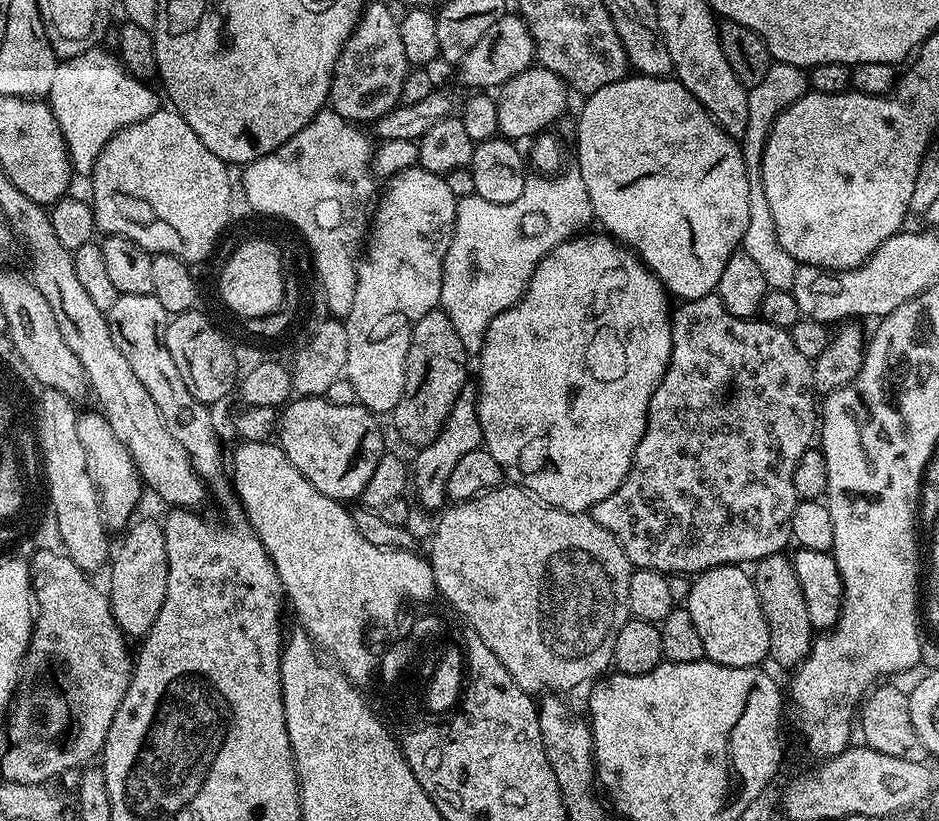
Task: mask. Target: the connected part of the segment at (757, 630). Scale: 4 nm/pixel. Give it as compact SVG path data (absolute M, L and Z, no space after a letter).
M723 564L708 568L692 580L692 589L686 601L694 627L702 637L707 659L731 668L754 668L769 659L770 630L762 614L755 579L743 567Z

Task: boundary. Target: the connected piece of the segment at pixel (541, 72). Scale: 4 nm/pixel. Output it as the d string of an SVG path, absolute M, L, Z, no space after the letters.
M539 66L522 70L522 74L501 84L495 97L499 135L513 142L520 142L523 136L532 138L551 129L548 127L567 110L568 96L570 97L570 89L562 78L558 78L558 74Z

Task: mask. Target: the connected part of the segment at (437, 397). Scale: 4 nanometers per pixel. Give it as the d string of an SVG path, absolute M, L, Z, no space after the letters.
M443 310L428 312L414 326L406 362L406 382L402 390L402 398L395 410L390 413L391 419L396 419L396 428L406 443L423 446L438 438L458 394L466 387L467 380L464 379L468 376L468 360L470 353L462 346L462 338L458 338L458 330L454 330L450 318L446 318Z

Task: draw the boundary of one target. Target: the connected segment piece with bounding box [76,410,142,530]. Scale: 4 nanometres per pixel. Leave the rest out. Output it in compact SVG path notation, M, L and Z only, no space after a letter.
M93 410L85 416L84 413L77 415L76 421L78 436L82 438L82 444L88 454L88 466L92 469L92 479L95 480L100 493L100 509L104 512L105 521L109 529L116 530L120 527L123 529L133 519L132 511L140 500L140 488L142 489L140 471L130 458L128 448L122 446L122 442L118 442L114 430L110 430L110 426L99 411Z

